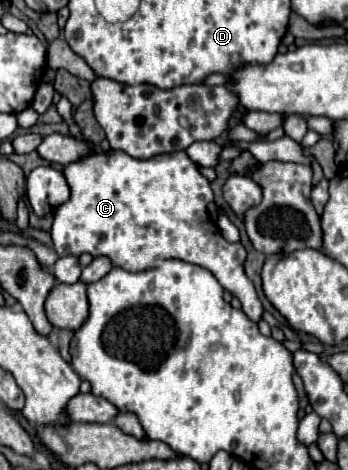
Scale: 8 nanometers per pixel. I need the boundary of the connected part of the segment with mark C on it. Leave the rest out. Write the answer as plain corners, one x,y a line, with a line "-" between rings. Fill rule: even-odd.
113,150
111,154
99,152
65,166
63,174
67,184
71,186
71,198
67,204
55,210
51,228
51,238
59,256
81,256
83,252
89,252
91,256
107,256
115,266
129,272
151,270
155,266
161,266
161,262
169,258
183,260
209,270
225,290
241,300
241,310
247,314
249,320
261,320
261,300
257,298
253,282
243,272
247,251
241,244
227,242
217,230
215,222
209,218
207,204
213,200
211,184
185,152
161,154
151,160
135,160
119,150

